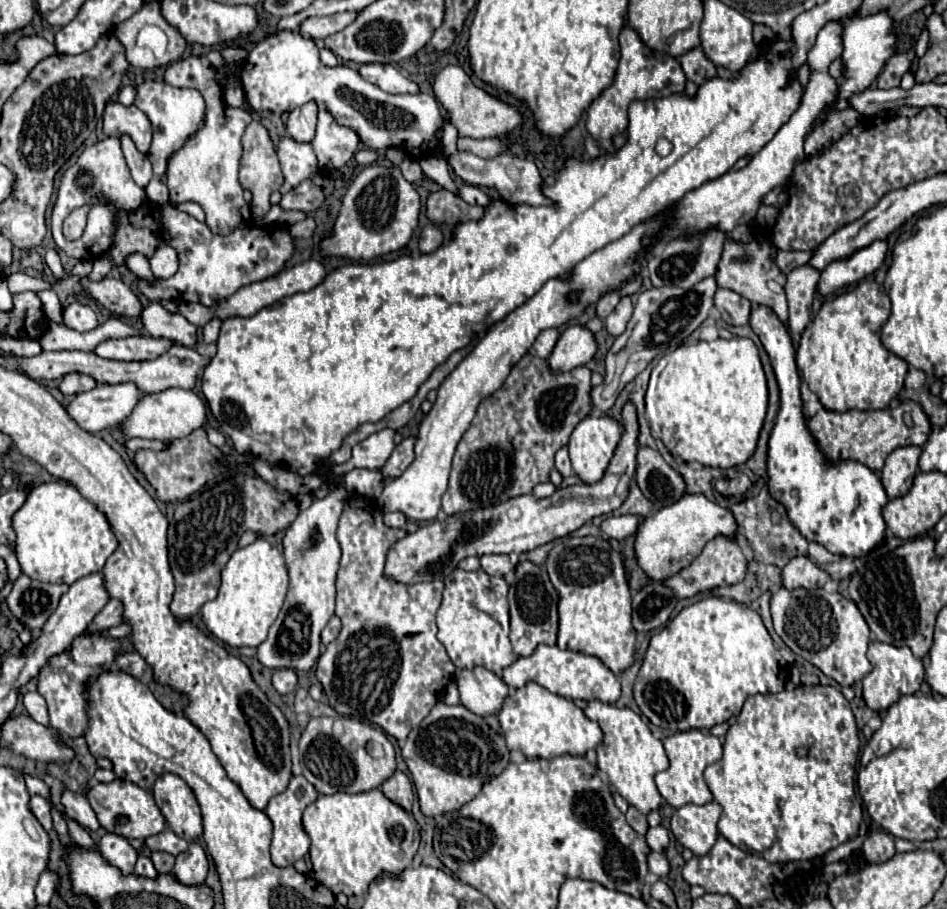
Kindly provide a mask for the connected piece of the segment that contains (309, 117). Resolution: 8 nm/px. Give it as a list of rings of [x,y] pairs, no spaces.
[[[304,104],[288,114],[286,136],[294,142],[310,144],[316,134],[316,104]]]

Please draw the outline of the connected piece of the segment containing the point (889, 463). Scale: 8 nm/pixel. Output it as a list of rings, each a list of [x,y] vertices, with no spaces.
[[[902,446],[902,448],[896,448],[886,458],[880,480],[890,500],[904,496],[910,490],[920,454],[922,454],[922,448],[918,446]]]

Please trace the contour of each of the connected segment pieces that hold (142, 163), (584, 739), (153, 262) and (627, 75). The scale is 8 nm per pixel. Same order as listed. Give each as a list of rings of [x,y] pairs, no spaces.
[[[122,134],[120,142],[122,142],[122,150],[124,150],[124,156],[126,156],[126,162],[134,182],[140,187],[146,187],[153,176],[150,160],[146,158],[146,154],[140,154],[136,150],[136,146],[128,134]]]
[[[526,684],[522,688],[510,690],[500,712],[498,722],[508,750],[518,750],[526,758],[554,758],[562,754],[586,754],[602,742],[602,730],[598,722],[592,722],[584,712],[564,696],[550,694],[540,684]]]
[[[162,240],[158,252],[154,252],[154,256],[150,258],[150,268],[154,276],[160,280],[172,278],[178,272],[178,266],[180,264],[177,252],[165,240]]]
[[[624,26],[620,30],[620,62],[616,68],[616,76],[612,80],[612,84],[602,90],[602,94],[590,104],[588,114],[586,114],[586,128],[592,134],[592,138],[600,144],[604,144],[604,148],[608,152],[614,152],[610,138],[618,132],[624,132],[628,126],[628,104],[632,100],[646,100],[646,98],[654,98],[660,94],[662,96],[670,96],[676,92],[684,92],[684,82],[686,76],[682,72],[682,66],[678,62],[678,58],[664,54],[664,52],[656,52],[652,48],[648,48],[642,38],[638,36],[636,30],[632,30],[630,26]]]

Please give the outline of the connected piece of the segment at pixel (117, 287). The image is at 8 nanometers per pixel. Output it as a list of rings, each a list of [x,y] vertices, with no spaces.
[[[82,278],[82,286],[92,298],[96,298],[112,314],[138,318],[144,310],[140,298],[122,280],[106,278],[106,280],[100,280],[98,284],[94,284],[88,278]]]

